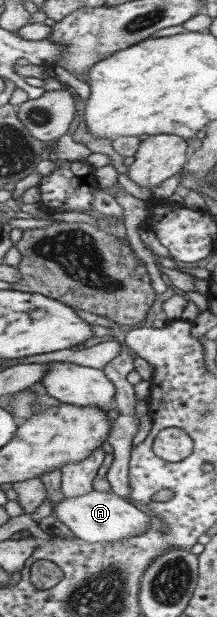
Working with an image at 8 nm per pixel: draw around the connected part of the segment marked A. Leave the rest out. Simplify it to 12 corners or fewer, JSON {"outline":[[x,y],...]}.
{"outline":[[112,491],[65,497],[52,507],[84,542],[120,542],[151,517]]}

